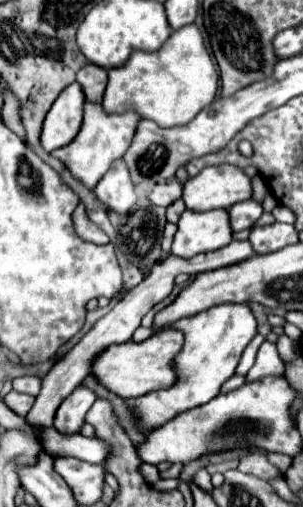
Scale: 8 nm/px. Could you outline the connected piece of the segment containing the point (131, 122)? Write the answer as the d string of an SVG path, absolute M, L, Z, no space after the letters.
M85 103L83 125L81 125L77 137L69 145L53 151L51 155L57 157L77 181L81 181L85 187L93 189L99 183L99 179L109 171L111 163L123 157L123 153L127 151L127 147L133 139L133 131L135 131L137 123L139 123L139 115L133 115L133 113L109 115L103 111L101 105Z

